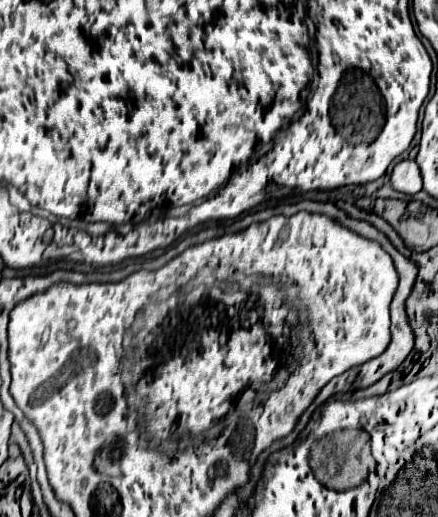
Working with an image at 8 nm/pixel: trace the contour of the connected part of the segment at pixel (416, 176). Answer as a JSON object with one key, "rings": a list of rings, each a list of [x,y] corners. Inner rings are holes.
{"rings":[[[401,160],[391,172],[391,184],[403,194],[417,194],[421,190],[421,172],[415,160]]]}

